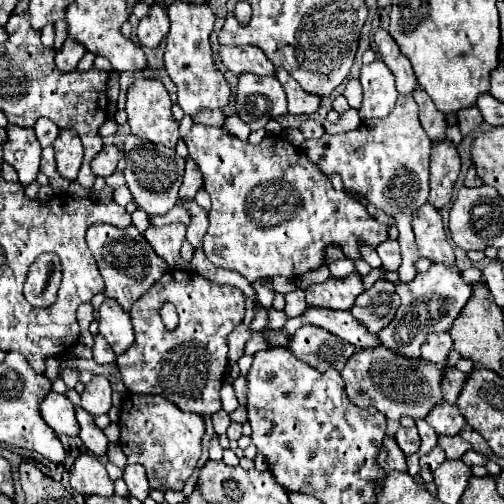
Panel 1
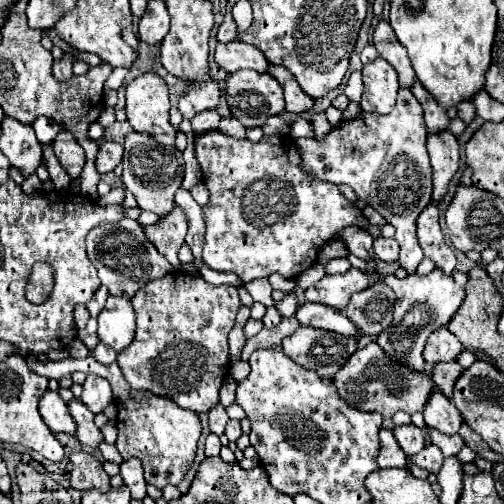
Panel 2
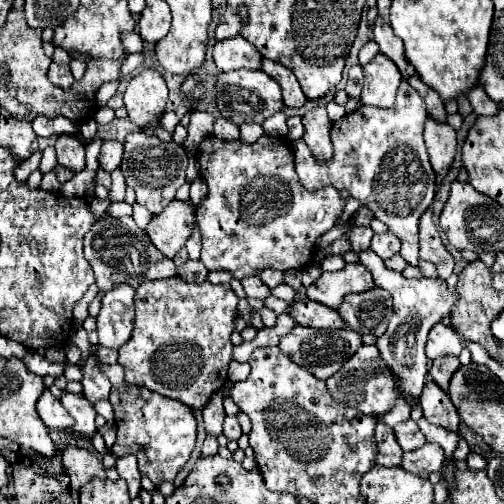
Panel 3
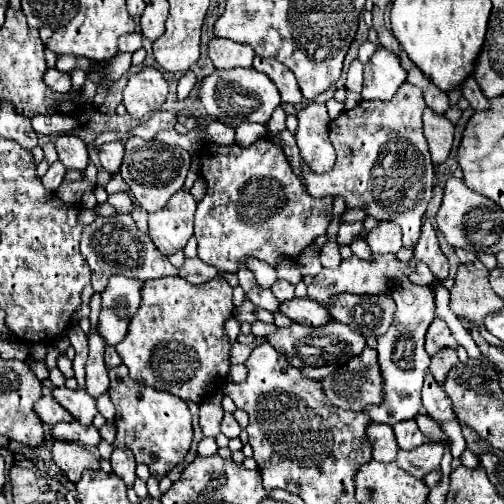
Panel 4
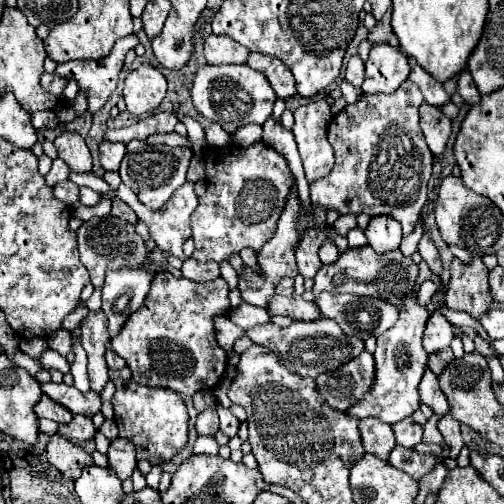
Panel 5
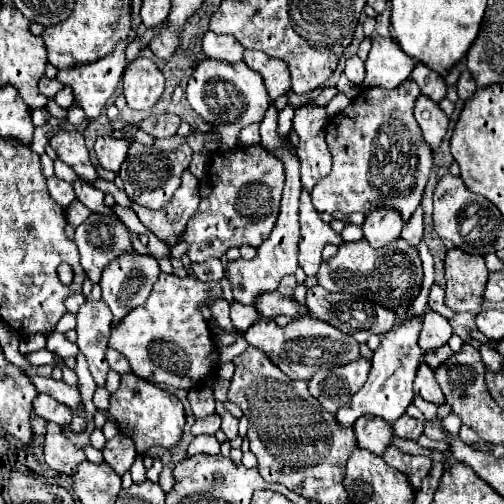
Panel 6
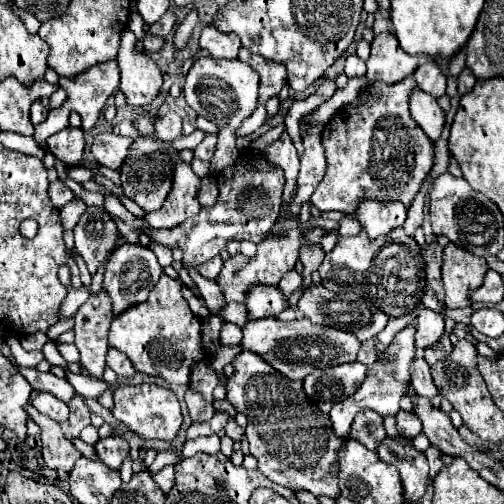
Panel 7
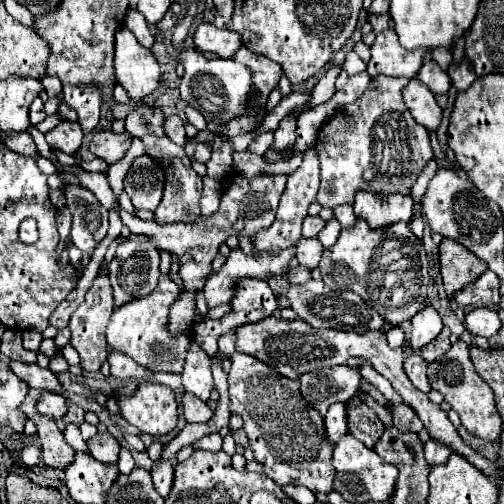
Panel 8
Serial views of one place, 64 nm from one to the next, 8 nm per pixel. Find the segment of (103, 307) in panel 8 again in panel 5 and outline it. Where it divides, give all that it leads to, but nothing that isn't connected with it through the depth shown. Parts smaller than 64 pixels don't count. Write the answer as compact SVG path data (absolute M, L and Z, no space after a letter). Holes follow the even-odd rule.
M88 310L88 316L80 322L80 330L80 340L88 354L90 386L94 392L102 392L108 382L108 368L104 368L105 352L110 342L106 314L102 310Z

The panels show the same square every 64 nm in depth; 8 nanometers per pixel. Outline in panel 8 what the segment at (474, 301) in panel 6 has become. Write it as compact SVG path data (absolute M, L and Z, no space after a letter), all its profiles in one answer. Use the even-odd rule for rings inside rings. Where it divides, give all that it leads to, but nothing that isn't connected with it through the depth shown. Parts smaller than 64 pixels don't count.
M444 238L440 242L440 274L444 280L444 288L448 298L460 288L464 288L468 282L476 280L488 266L468 248L458 244L456 240Z

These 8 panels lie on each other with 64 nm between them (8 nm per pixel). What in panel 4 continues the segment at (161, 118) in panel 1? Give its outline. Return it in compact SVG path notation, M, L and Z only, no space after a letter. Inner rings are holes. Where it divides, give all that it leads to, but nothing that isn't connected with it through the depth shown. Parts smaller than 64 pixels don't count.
M142 66L140 72L128 78L128 84L124 88L124 106L132 118L144 120L152 112L160 110L166 96L168 84L160 70L152 66Z

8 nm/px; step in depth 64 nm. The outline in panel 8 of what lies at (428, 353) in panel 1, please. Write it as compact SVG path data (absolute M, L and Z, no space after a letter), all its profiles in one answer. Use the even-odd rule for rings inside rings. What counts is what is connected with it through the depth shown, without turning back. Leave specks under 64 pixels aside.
M424 306L412 320L410 320L410 332L406 334L408 346L418 352L422 346L432 342L440 330L442 330L442 318L432 306Z

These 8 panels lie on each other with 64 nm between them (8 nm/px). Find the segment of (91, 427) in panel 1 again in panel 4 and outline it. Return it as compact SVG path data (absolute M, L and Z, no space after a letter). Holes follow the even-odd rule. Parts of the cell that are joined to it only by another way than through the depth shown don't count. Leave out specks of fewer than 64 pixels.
M66 386L54 388L52 396L82 424L92 424L92 418L98 414L96 400L84 390L68 390Z

